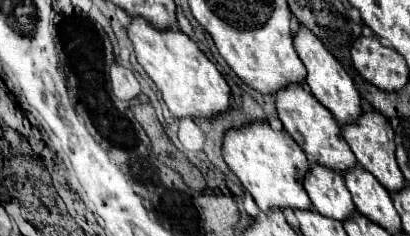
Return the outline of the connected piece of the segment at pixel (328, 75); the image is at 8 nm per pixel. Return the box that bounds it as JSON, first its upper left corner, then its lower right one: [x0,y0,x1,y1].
[293,28,363,126]

